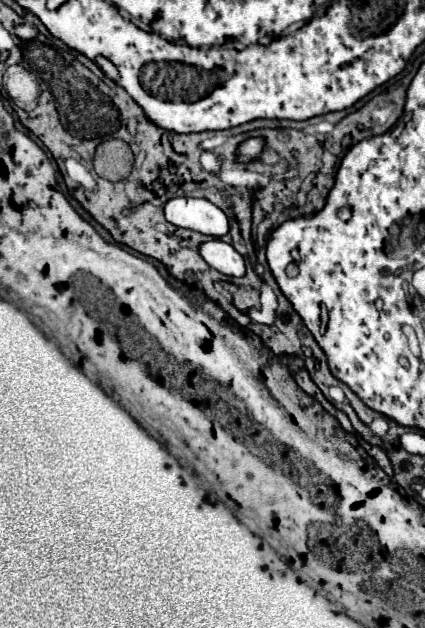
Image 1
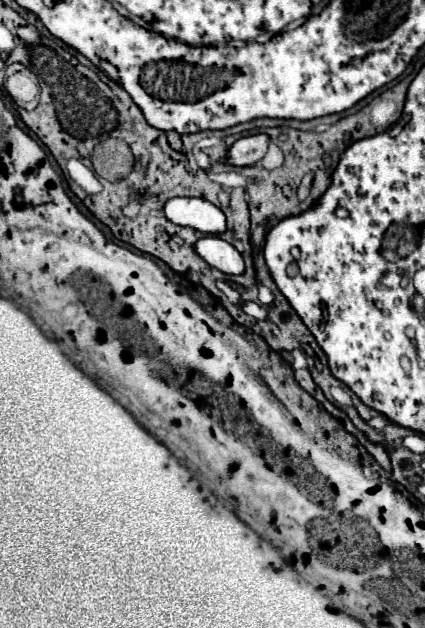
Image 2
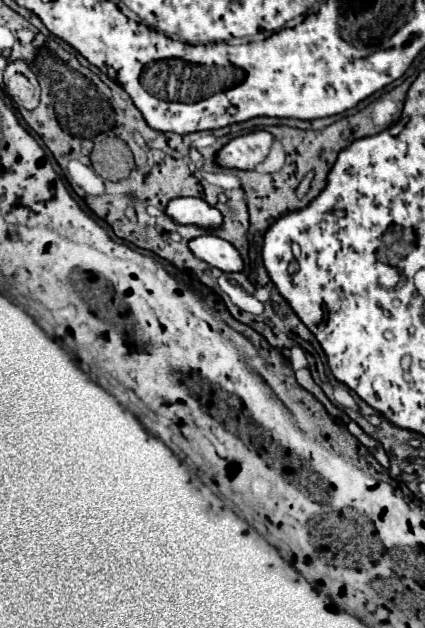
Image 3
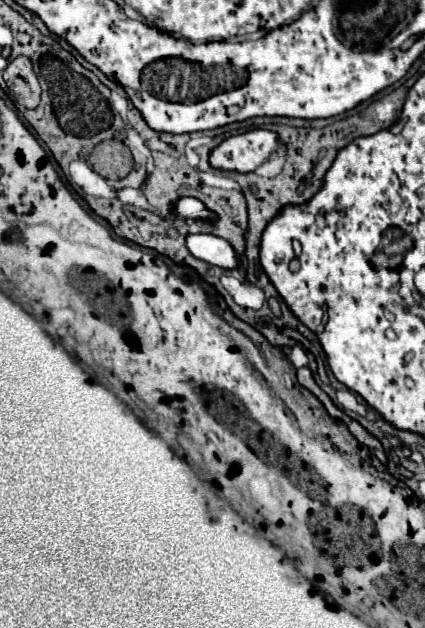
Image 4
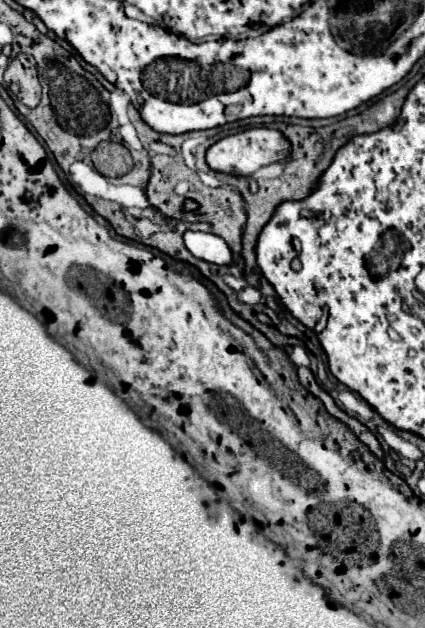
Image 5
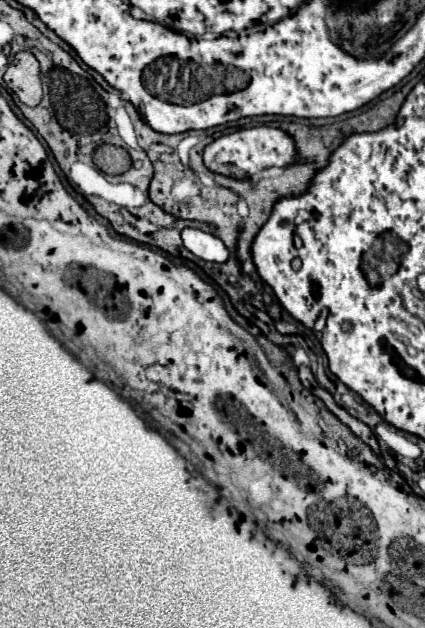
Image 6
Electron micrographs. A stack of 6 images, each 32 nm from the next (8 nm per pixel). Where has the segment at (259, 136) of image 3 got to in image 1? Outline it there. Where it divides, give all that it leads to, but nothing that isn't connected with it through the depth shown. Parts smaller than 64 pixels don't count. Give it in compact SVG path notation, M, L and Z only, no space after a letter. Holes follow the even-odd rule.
M250 138L250 140L246 140L244 144L240 144L238 156L240 156L242 162L248 162L248 160L260 156L262 150L264 150L264 140L262 140L262 138Z

